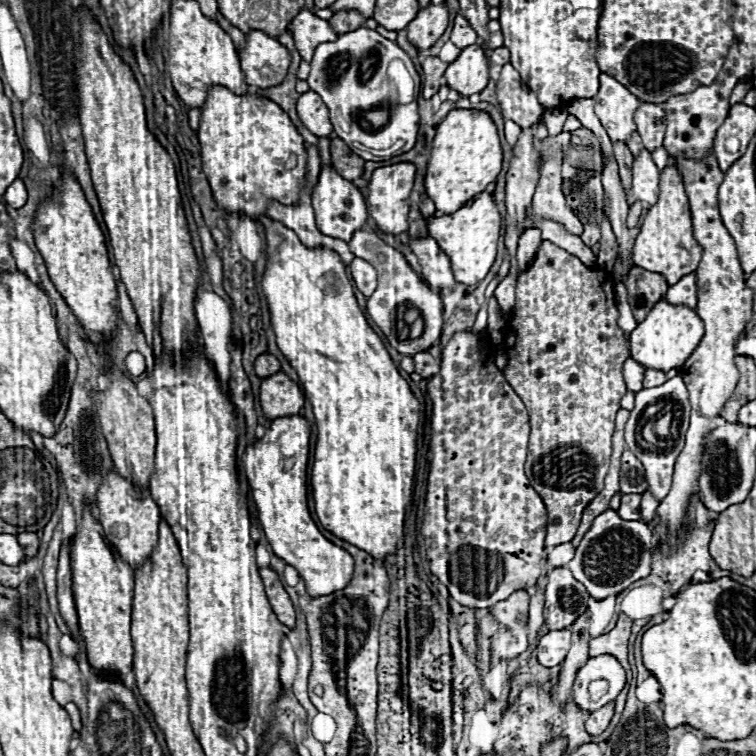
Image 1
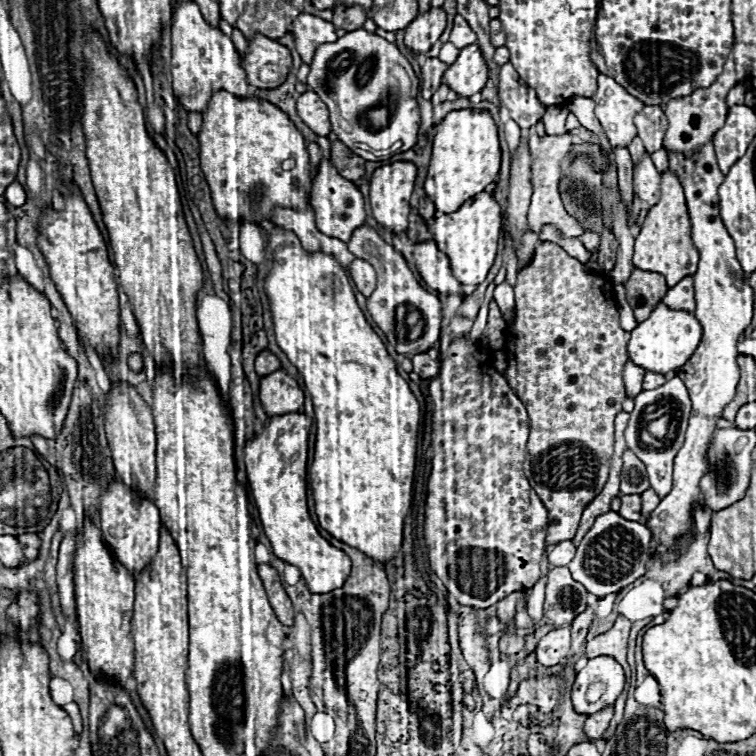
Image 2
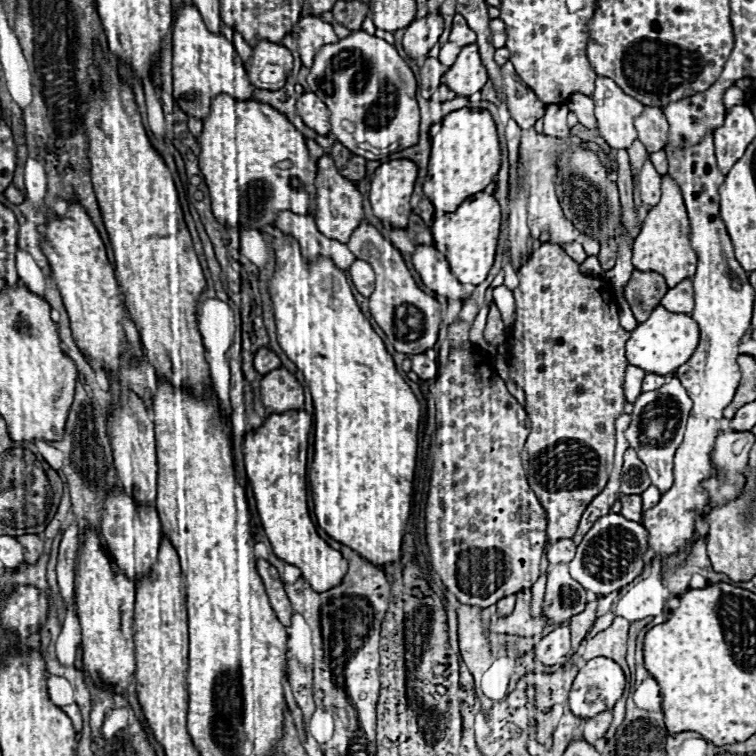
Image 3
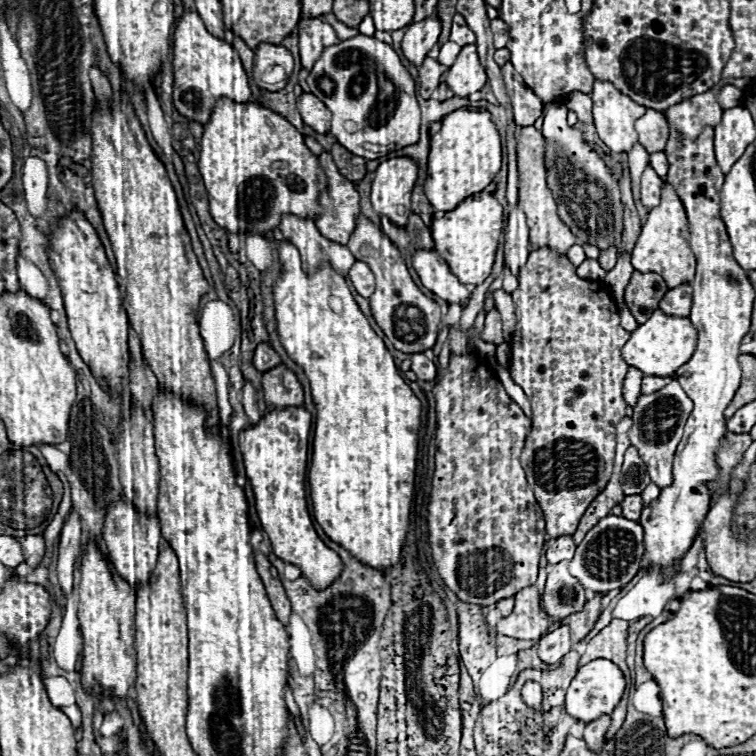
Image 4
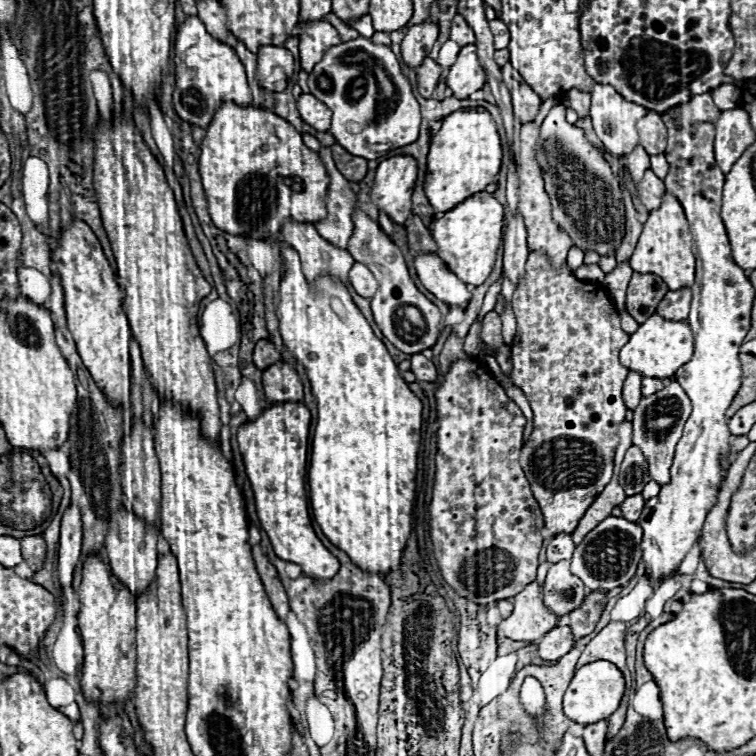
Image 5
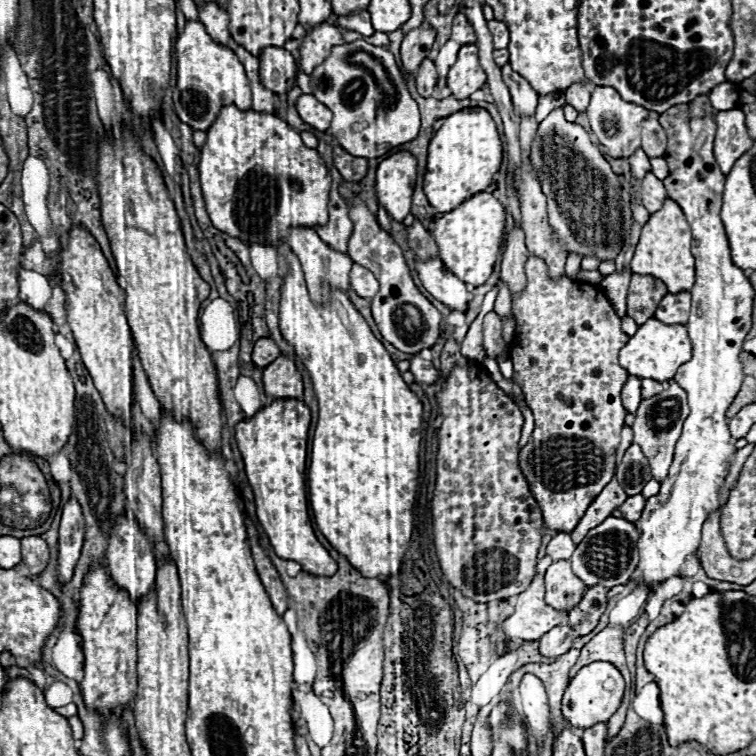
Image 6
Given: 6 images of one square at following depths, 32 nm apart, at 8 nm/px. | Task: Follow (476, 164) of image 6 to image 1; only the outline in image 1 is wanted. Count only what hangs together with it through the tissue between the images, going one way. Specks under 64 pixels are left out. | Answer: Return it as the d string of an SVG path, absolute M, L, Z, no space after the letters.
M452 110L436 128L424 182L426 194L434 200L438 214L456 212L462 204L466 204L466 200L484 192L486 186L496 180L500 164L502 148L490 114L482 110Z

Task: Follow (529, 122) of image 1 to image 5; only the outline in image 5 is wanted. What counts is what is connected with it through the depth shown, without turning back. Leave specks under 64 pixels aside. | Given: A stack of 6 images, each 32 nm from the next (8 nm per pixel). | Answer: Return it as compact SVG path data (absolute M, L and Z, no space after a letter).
M510 64L502 66L502 76L504 76L504 82L512 96L514 116L520 122L534 120L538 114L538 108L540 108L540 96L522 80L522 76L518 72L514 72L514 68Z

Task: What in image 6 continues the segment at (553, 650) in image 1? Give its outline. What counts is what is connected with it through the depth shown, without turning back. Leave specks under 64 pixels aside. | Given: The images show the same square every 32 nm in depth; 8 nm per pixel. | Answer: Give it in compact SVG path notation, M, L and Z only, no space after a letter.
M570 624L554 626L540 638L540 654L548 658L558 658L572 648L572 640L574 640L574 630L570 628Z

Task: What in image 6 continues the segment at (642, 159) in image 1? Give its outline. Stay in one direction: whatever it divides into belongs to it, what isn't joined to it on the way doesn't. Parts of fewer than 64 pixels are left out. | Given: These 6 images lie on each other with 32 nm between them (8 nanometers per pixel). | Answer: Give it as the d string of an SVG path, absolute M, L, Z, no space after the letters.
M646 174L642 180L640 196L642 196L642 204L646 206L646 210L658 212L658 208L662 208L666 200L666 188L654 174Z

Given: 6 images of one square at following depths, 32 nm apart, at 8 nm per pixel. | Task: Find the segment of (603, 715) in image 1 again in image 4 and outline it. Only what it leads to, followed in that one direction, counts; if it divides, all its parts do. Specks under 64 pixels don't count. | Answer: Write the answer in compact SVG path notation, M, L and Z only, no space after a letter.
M600 716L598 720L586 724L584 728L584 740L588 744L588 748L596 754L600 754L600 748L604 746L604 734L610 726L610 716Z

